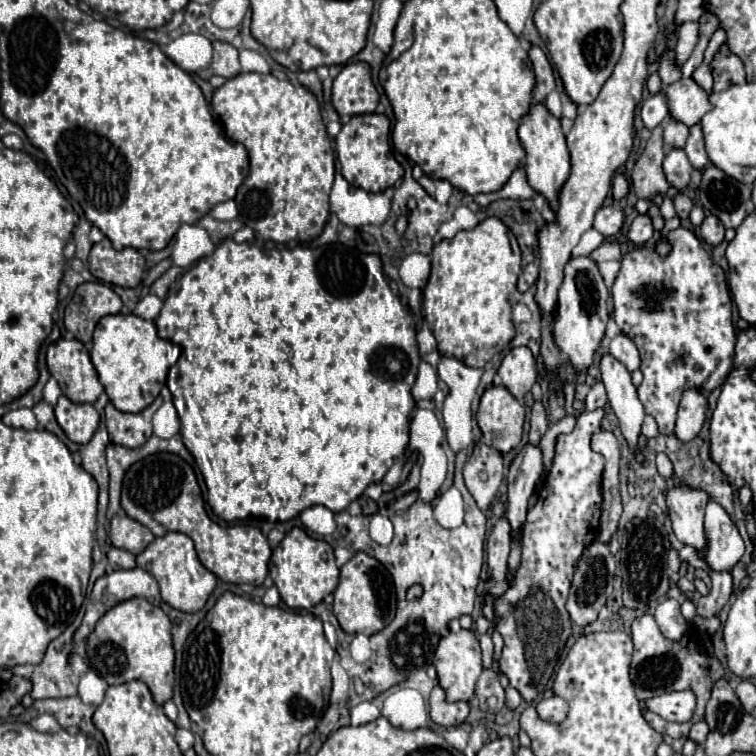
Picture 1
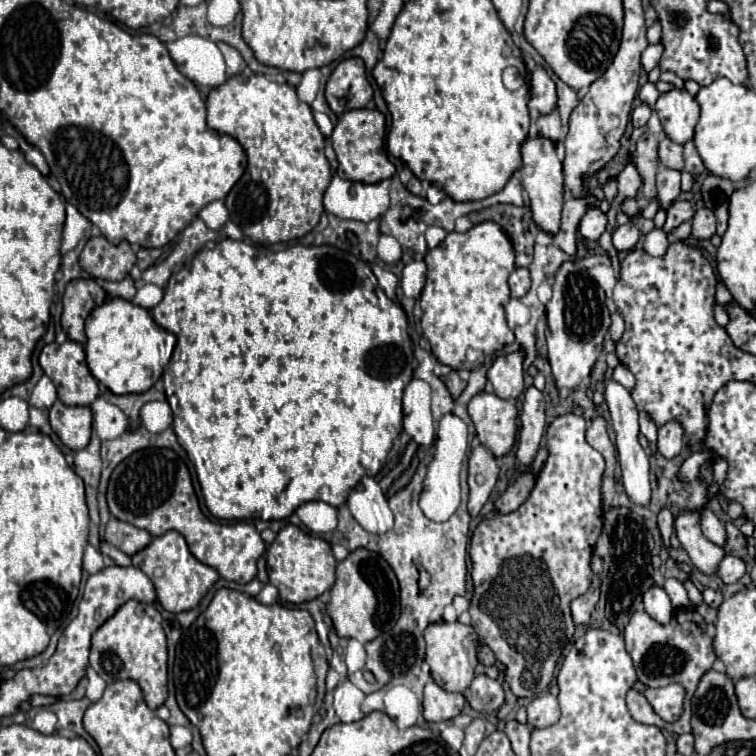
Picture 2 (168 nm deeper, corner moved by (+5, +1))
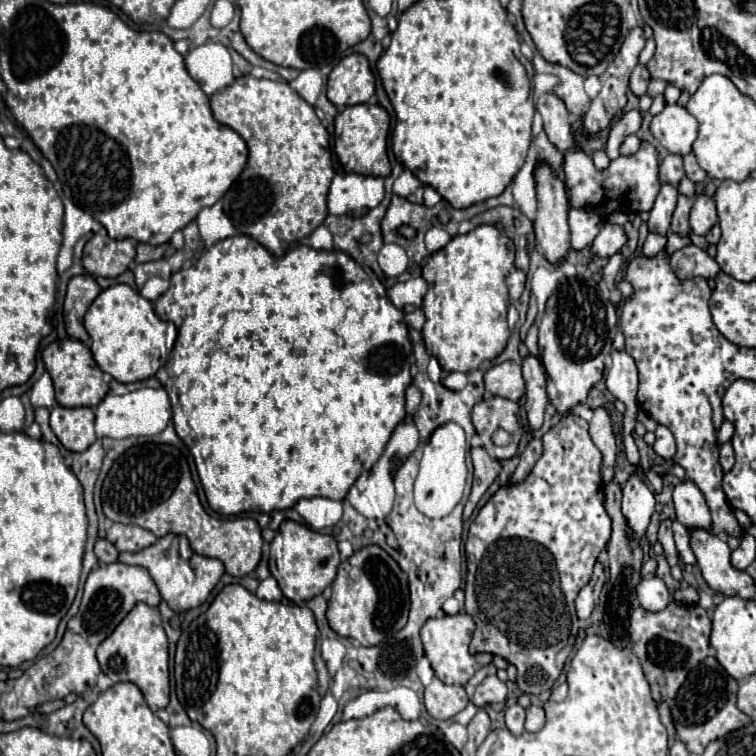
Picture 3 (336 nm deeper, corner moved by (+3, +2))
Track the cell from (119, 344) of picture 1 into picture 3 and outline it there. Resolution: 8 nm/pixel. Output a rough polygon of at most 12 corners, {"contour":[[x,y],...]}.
{"contour":[[128,285],[102,291],[84,327],[120,383],[152,377],[173,323]]}

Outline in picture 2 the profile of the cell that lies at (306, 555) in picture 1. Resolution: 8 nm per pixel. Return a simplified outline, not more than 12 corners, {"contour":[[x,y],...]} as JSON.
{"contour":[[294,524],[265,557],[280,602],[302,604],[330,590],[336,558],[320,536]]}

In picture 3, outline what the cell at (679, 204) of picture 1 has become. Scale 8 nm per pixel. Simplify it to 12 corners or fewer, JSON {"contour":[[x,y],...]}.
{"contour":[[678,197],[672,217],[674,233],[690,235],[692,197]]}

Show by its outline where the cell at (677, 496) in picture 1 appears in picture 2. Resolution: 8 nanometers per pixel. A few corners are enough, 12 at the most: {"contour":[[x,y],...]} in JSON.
{"contour":[[700,514],[674,522],[678,540],[702,574],[716,574],[724,548],[700,530]]}

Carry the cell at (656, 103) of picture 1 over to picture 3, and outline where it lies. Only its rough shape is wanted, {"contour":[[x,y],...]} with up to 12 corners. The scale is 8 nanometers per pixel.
{"contour":[[638,109],[626,111],[614,121],[608,137],[606,155],[620,155],[624,137],[636,133],[642,125]]}

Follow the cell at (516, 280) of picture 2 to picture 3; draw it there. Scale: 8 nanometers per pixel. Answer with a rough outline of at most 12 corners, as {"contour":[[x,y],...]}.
{"contour":[[512,269],[506,277],[510,297],[520,299],[526,273]]}

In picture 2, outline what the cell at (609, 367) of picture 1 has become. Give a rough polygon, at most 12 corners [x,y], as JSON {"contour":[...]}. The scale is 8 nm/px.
{"contour":[[614,380],[604,398],[616,432],[622,484],[634,504],[650,502],[648,456],[638,410]]}

